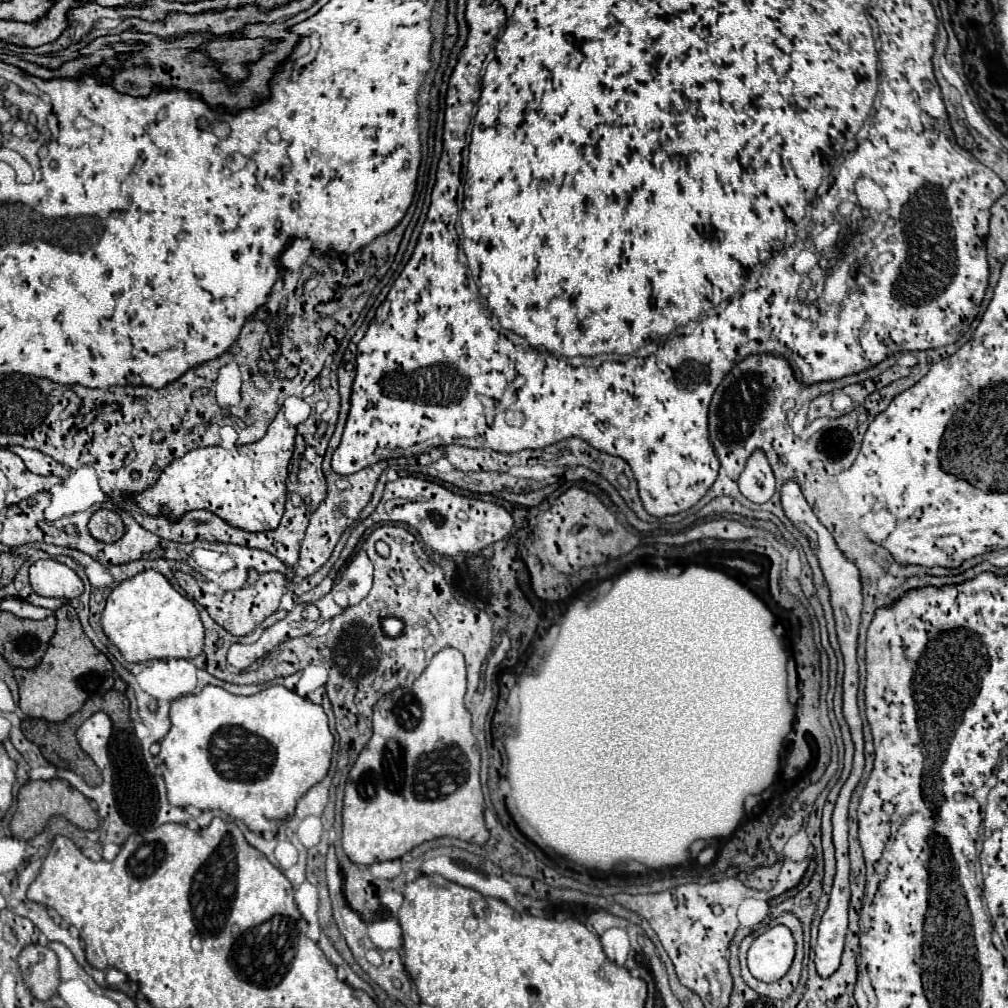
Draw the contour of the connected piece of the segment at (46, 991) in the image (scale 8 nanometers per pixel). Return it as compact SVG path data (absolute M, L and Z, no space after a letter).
M39 943L27 945L19 953L19 971L25 987L39 1001L47 1001L57 993L59 987L59 965L57 955Z

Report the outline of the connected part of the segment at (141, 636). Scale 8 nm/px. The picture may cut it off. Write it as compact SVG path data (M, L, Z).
M153 569L119 583L111 591L101 615L101 627L125 661L131 663L171 657L193 659L203 651L203 623L197 607Z

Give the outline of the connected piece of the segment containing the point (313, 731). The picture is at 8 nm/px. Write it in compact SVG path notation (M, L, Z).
M205 685L201 689L201 693L183 695L183 697L179 697L179 699L175 699L171 703L171 729L161 739L161 751L159 751L159 759L165 765L163 779L165 779L165 785L167 785L167 799L175 807L189 807L189 805L193 805L193 807L197 807L201 811L205 811L205 809L219 809L219 811L227 813L229 817L243 821L255 833L271 831L277 821L293 817L297 801L315 783L319 783L327 775L327 771L331 767L331 757L333 757L333 743L335 743L335 739L333 739L333 733L329 731L329 723L327 723L327 715L323 711L323 707L311 703L305 697L299 697L295 691L289 691L289 689L285 689L281 685L273 685L273 687L263 689L257 695L243 697L243 695L233 695L233 693L229 693L229 691L221 689L221 687L215 687L215 685Z

